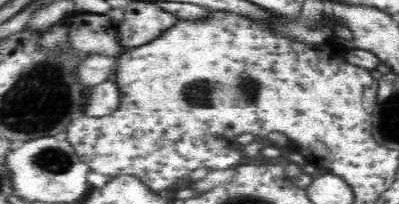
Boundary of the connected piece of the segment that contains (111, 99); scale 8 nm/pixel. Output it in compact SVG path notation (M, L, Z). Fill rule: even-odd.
M112 81L95 85L87 94L84 106L86 116L105 116L120 107L120 88Z

